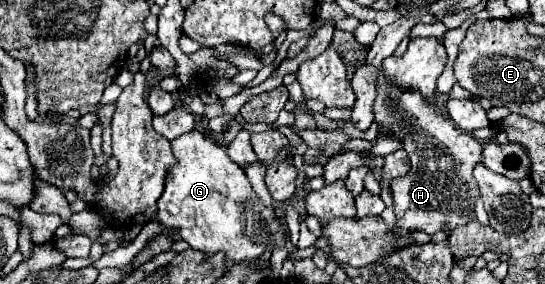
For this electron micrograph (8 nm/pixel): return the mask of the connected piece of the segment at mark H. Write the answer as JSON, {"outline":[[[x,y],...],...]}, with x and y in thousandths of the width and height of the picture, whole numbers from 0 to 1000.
{"outline":[[[703,239],[692,261],[692,338],[684,352],[684,408],[699,465],[714,486],[732,486],[750,549],[754,599],[739,627],[717,634],[717,676],[725,704],[728,817],[747,824],[772,810],[798,824],[824,796],[828,810],[864,782],[872,768],[872,697],[879,655],[868,627],[868,592],[886,570],[886,514],[864,479],[864,465],[831,444],[813,394],[758,310],[736,310],[710,282]]]}

